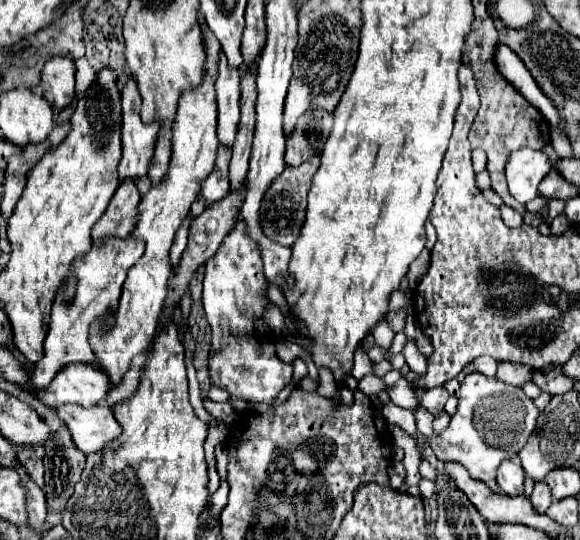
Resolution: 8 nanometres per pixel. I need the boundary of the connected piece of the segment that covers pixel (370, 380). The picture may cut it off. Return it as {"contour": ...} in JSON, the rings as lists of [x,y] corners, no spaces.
{"contour":[[[365,375],[363,379],[361,379],[361,391],[365,393],[365,395],[375,395],[375,393],[379,393],[379,391],[383,391],[383,383],[377,379],[377,377],[373,377],[373,375]]]}

